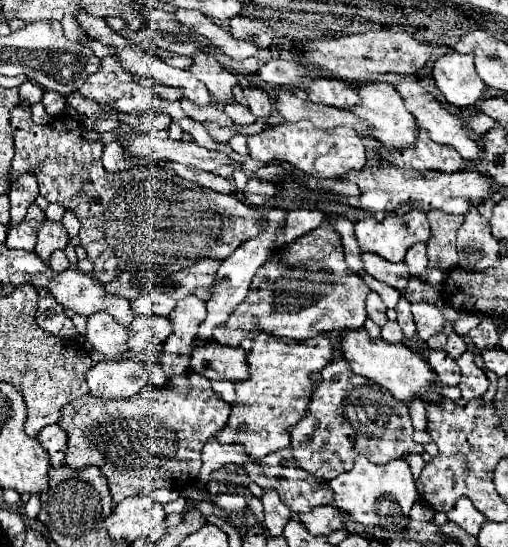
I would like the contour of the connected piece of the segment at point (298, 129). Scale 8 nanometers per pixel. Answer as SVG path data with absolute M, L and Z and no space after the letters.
M296 121L296 123L280 123L262 133L248 137L250 157L262 163L270 161L288 161L290 165L298 167L306 175L318 179L342 179L348 171L360 171L366 165L366 149L362 137L352 129L318 129L310 125L310 121Z

